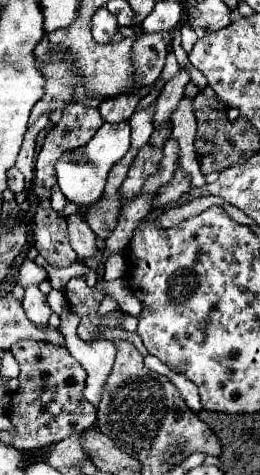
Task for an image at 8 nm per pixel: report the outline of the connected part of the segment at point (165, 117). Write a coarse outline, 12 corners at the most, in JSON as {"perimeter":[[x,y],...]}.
{"perimeter":[[188,72],[162,88],[152,114],[156,130],[172,124]]}

